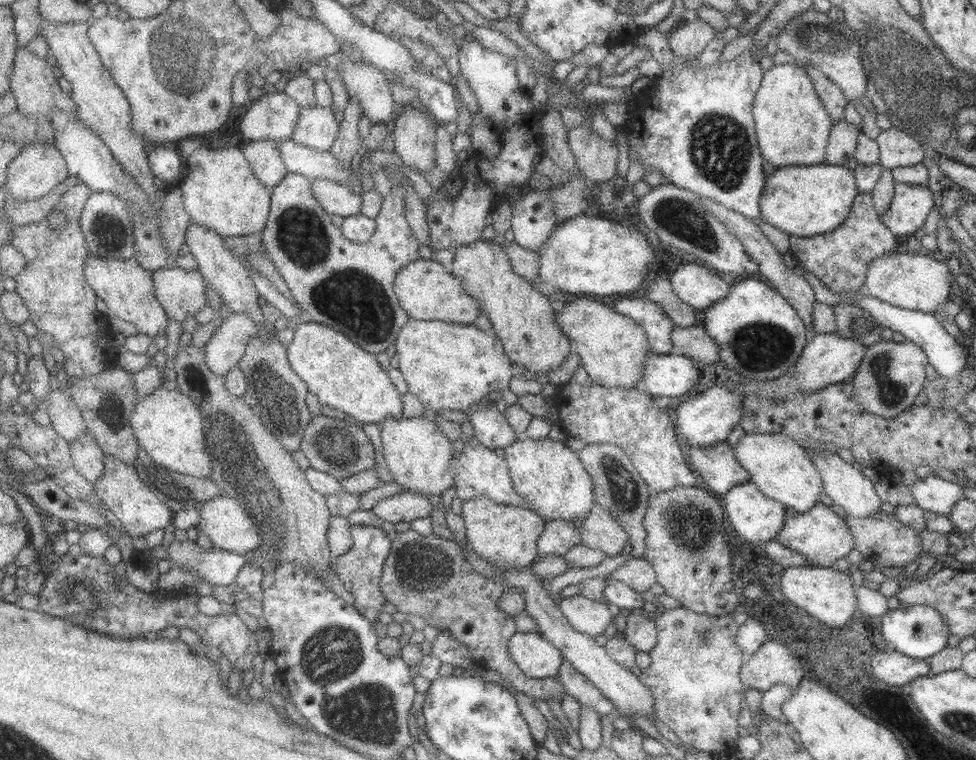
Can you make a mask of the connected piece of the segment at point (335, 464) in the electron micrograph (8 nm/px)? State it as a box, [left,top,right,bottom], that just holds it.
[304,415,378,481]

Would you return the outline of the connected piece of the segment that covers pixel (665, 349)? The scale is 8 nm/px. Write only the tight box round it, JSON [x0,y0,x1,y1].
[613,297,674,354]

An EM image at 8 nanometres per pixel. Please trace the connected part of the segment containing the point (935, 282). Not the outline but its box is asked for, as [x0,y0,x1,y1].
[863,252,954,313]

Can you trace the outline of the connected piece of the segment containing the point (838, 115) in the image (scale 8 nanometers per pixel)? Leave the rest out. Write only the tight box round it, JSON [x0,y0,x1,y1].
[802,66,850,122]

